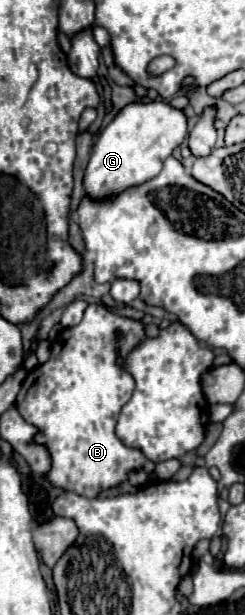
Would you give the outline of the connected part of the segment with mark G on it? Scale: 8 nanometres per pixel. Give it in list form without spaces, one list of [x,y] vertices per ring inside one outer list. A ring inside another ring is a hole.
[[[132,102],[102,130],[84,172],[84,194],[92,200],[112,198],[132,186],[144,184],[160,174],[162,162],[188,136],[188,122],[182,110],[166,102]]]

